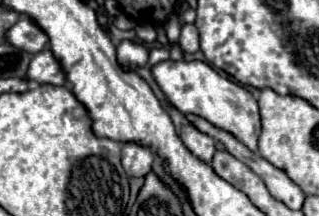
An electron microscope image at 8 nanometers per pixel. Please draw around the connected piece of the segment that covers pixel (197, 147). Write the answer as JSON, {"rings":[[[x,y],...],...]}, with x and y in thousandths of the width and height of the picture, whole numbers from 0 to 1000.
{"rings":[[[574,579],[567,616],[561,616],[574,671],[636,755],[661,755],[661,727],[674,708],[674,644],[618,606],[618,588],[605,579]]]}

